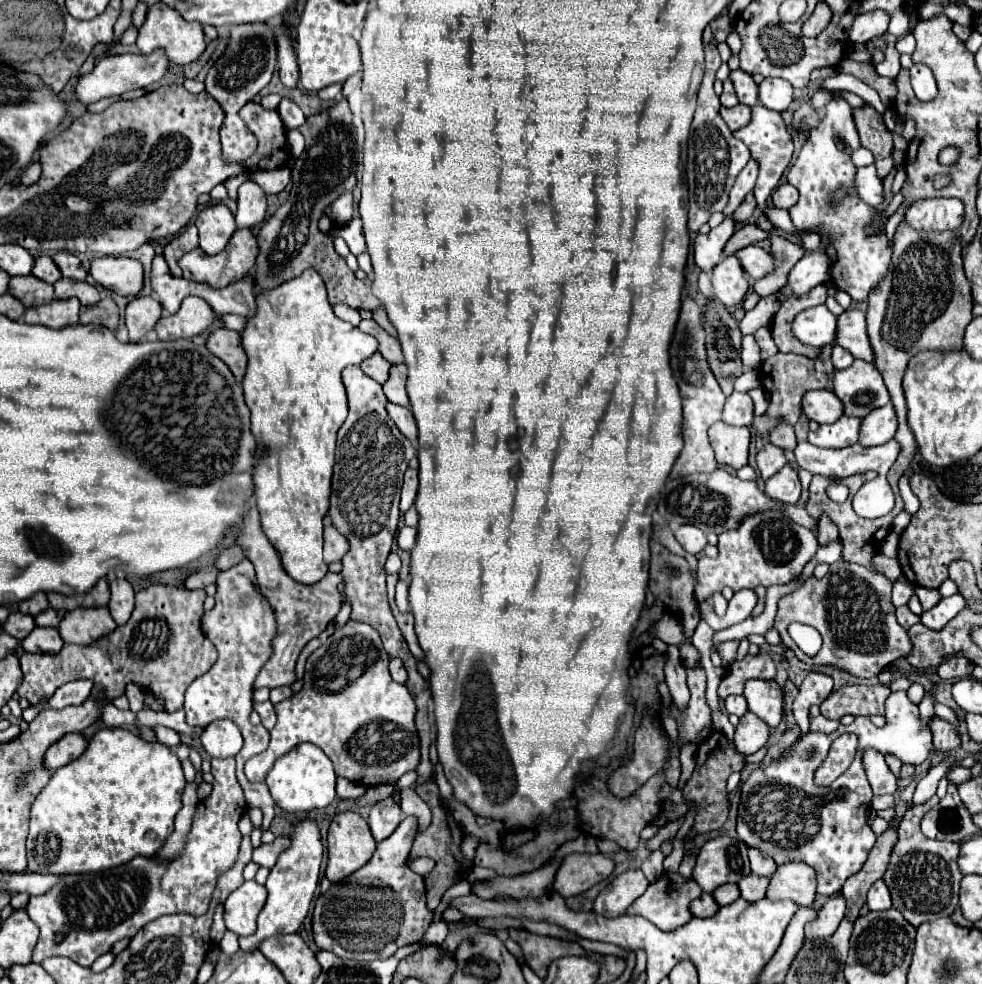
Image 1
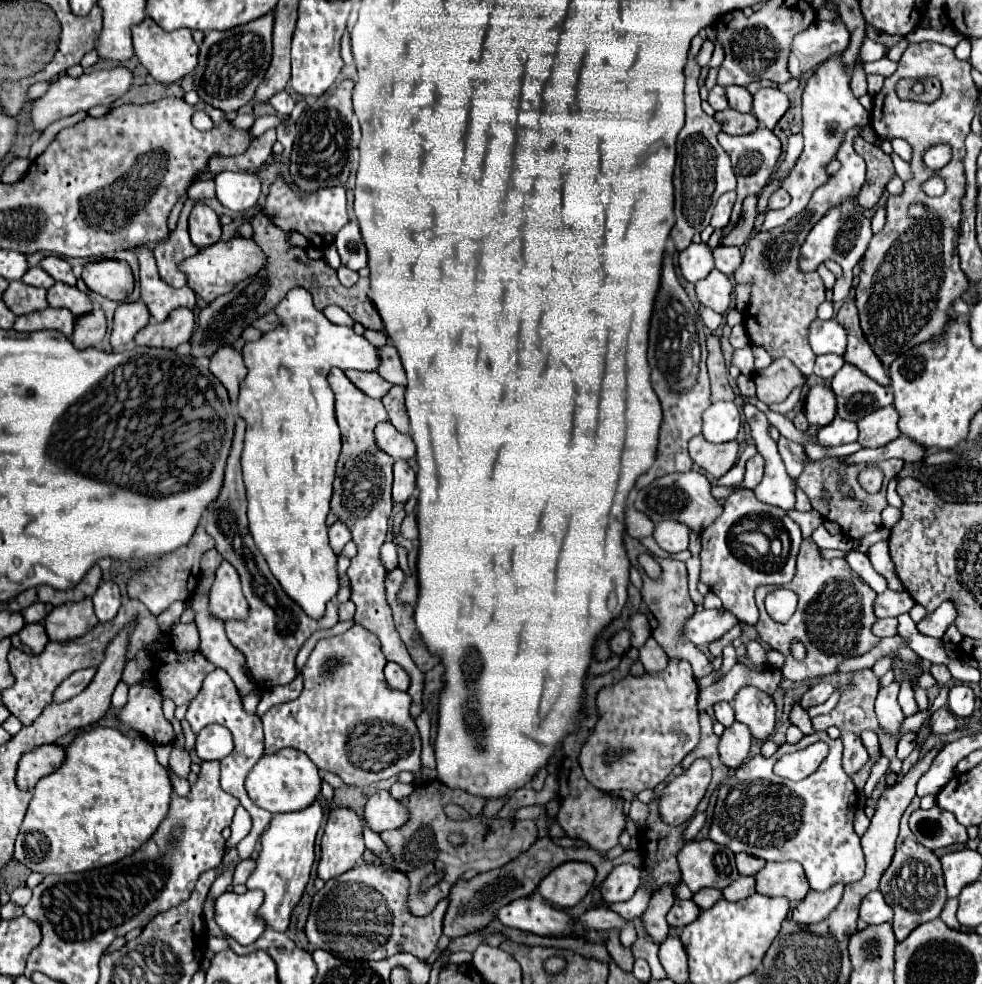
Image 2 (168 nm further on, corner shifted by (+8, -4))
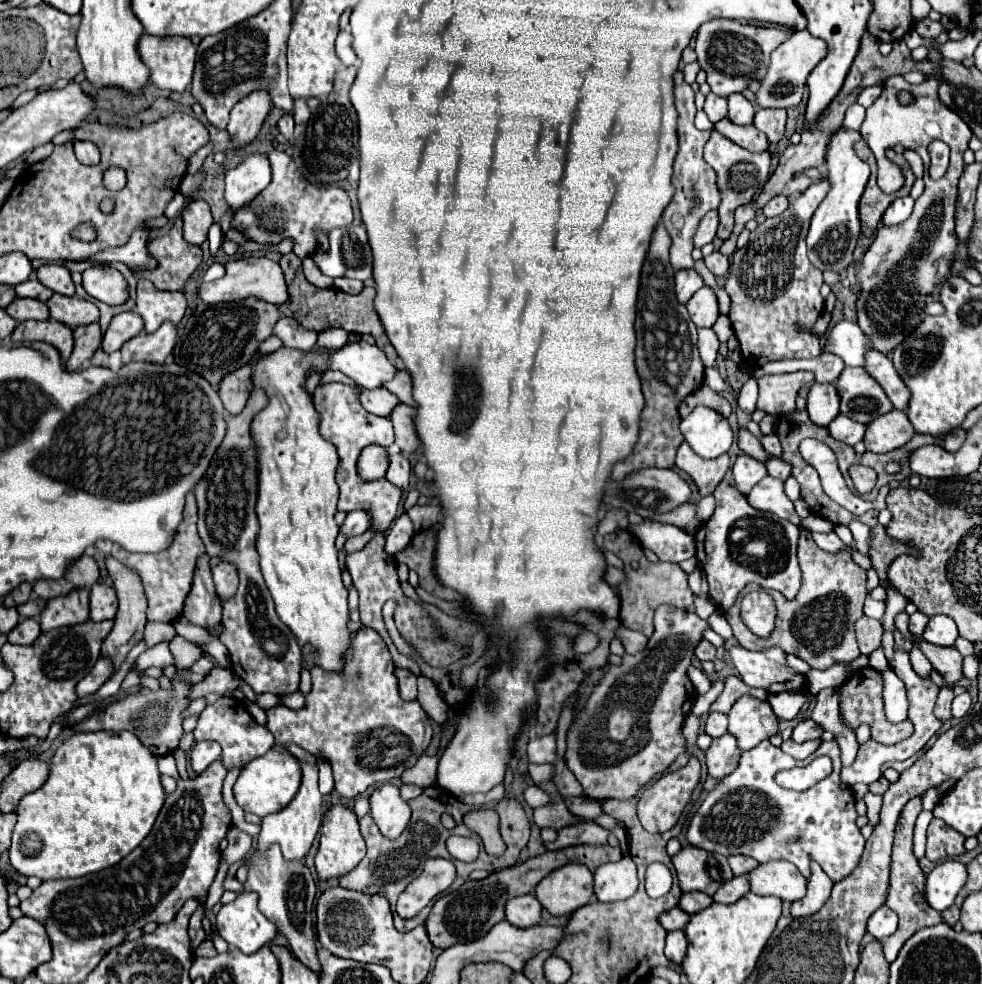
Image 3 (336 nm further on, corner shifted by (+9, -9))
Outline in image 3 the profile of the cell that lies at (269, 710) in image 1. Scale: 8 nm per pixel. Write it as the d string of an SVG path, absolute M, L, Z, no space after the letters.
M203 555L197 561L193 587L187 595L183 617L187 617L193 625L205 627L209 631L217 631L221 627L221 601L211 579L209 555Z

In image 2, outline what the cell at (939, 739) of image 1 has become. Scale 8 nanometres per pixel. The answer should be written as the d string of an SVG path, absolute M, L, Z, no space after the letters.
M944 706L944 708L938 708L932 716L930 716L930 726L932 726L932 732L942 736L942 734L948 734L952 732L958 724L956 724L956 716Z

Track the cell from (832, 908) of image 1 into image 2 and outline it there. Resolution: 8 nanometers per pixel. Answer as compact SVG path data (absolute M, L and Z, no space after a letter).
M834 884L830 886L830 890L824 892L810 890L806 898L798 902L798 906L792 910L792 920L798 924L820 922L822 918L826 918L826 914L830 914L830 910L834 910L834 906L838 906L842 898L842 888L844 884Z

